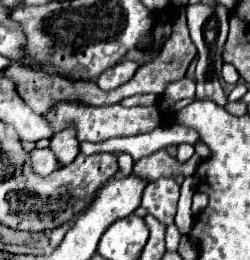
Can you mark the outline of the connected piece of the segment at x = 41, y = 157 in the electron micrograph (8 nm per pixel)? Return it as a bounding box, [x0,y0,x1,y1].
[29,150,57,176]

